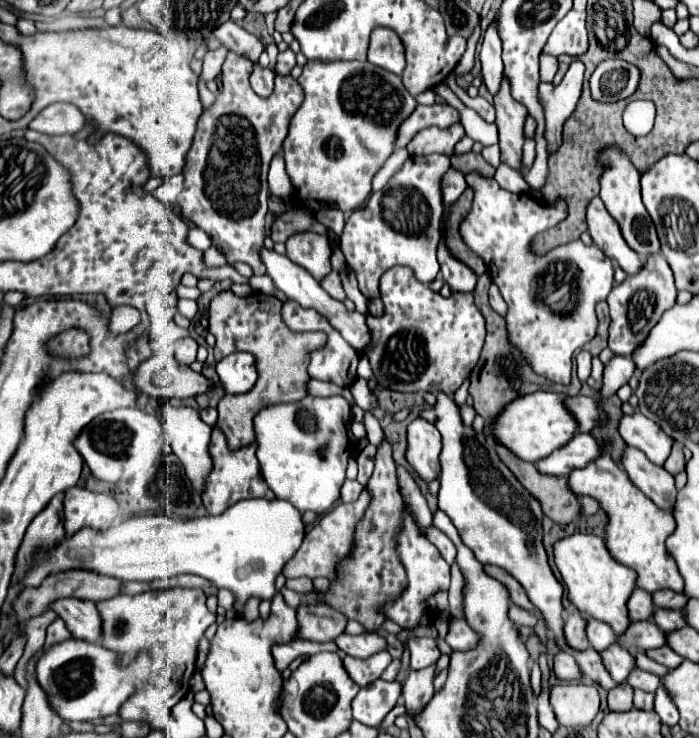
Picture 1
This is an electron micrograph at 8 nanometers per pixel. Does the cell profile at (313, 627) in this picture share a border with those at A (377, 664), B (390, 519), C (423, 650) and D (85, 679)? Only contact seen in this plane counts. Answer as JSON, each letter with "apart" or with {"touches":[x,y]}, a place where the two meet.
{"A":"apart","B":{"touches":[327,604]},"C":"apart","D":"apart"}

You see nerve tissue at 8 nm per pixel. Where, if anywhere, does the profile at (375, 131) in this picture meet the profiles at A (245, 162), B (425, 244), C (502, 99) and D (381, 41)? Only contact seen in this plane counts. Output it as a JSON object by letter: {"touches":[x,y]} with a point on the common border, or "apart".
{"A":{"touches":[294,112]},"B":{"touches":[363,203]},"C":"apart","D":{"touches":[382,68]}}

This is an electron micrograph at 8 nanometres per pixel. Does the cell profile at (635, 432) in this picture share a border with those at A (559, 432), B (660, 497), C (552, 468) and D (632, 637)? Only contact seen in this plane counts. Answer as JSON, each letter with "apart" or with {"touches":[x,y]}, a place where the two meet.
{"A":"apart","B":{"touches":[645,455]},"C":"apart","D":"apart"}

